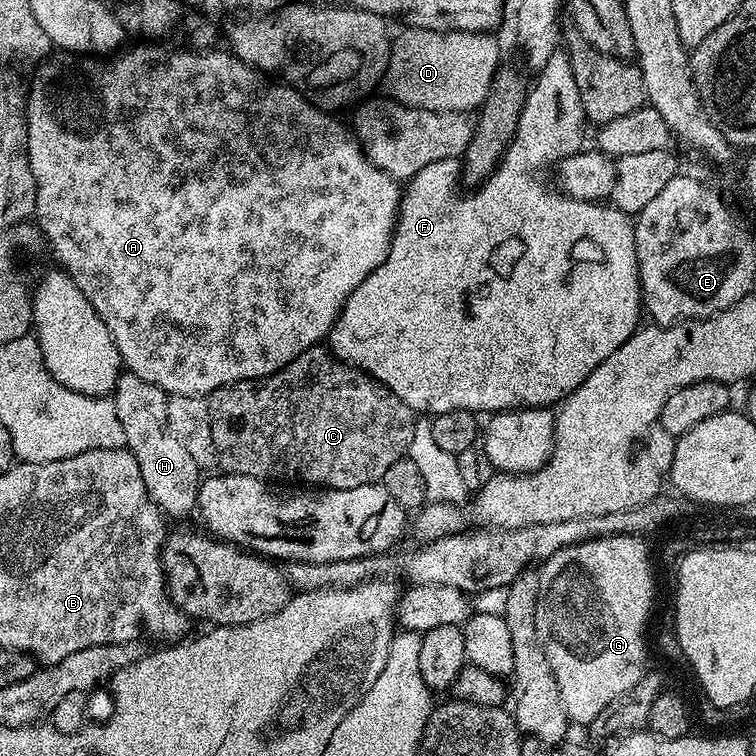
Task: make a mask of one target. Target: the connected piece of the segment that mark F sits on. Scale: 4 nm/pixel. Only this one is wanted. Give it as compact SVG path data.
M557 50L552 57L545 63L542 71L539 73L540 78L529 87L528 97L524 103L524 109L520 112L520 121L516 127L516 137L512 139L512 143L508 145L508 149L504 151L504 157L500 160L496 171L492 173L489 180L485 180L479 185L469 196L459 196L456 193L456 180L461 179L462 164L459 159L451 160L450 158L442 158L442 162L430 162L430 166L422 166L422 170L418 170L418 174L407 181L406 187L403 189L400 197L400 215L396 217L396 232L392 235L392 245L388 251L388 257L382 262L382 266L378 266L378 270L374 270L366 278L366 282L362 282L362 286L358 286L358 290L354 290L350 294L350 298L344 303L343 310L340 311L340 317L336 319L336 325L333 326L331 332L326 337L327 347L331 353L339 360L343 360L347 364L352 364L356 368L368 373L379 384L385 384L391 391L394 392L406 404L412 408L416 414L435 414L438 412L449 412L450 410L462 410L474 412L477 414L495 414L498 412L515 412L521 408L547 408L559 405L567 400L568 395L574 390L578 390L578 386L582 386L582 382L586 382L586 378L590 378L590 374L598 366L602 366L602 362L606 362L606 358L610 358L610 354L614 354L614 350L618 350L618 346L622 346L622 342L626 342L636 333L636 329L641 327L640 312L642 316L642 289L640 287L640 271L638 270L638 254L636 253L636 230L633 221L630 219L629 213L619 210L611 210L607 212L604 209L605 205L600 202L590 200L575 200L573 196L569 196L559 190L547 188L544 183L547 182L548 176L550 180L550 172L553 165L564 159L566 150L576 150L581 147L580 144L584 140L584 124L586 125L586 117L582 110L582 102L578 94L578 82L574 82L574 70L568 61L568 53L564 50Z

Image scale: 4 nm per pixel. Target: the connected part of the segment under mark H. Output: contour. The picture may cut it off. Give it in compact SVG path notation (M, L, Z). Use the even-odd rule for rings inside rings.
M125 371L116 384L114 403L118 419L125 431L125 445L129 452L136 455L142 470L142 482L152 495L152 501L160 507L165 517L188 516L197 511L202 483L202 469L182 446L180 439L170 430L168 421L168 398L158 386L142 382L130 371Z

